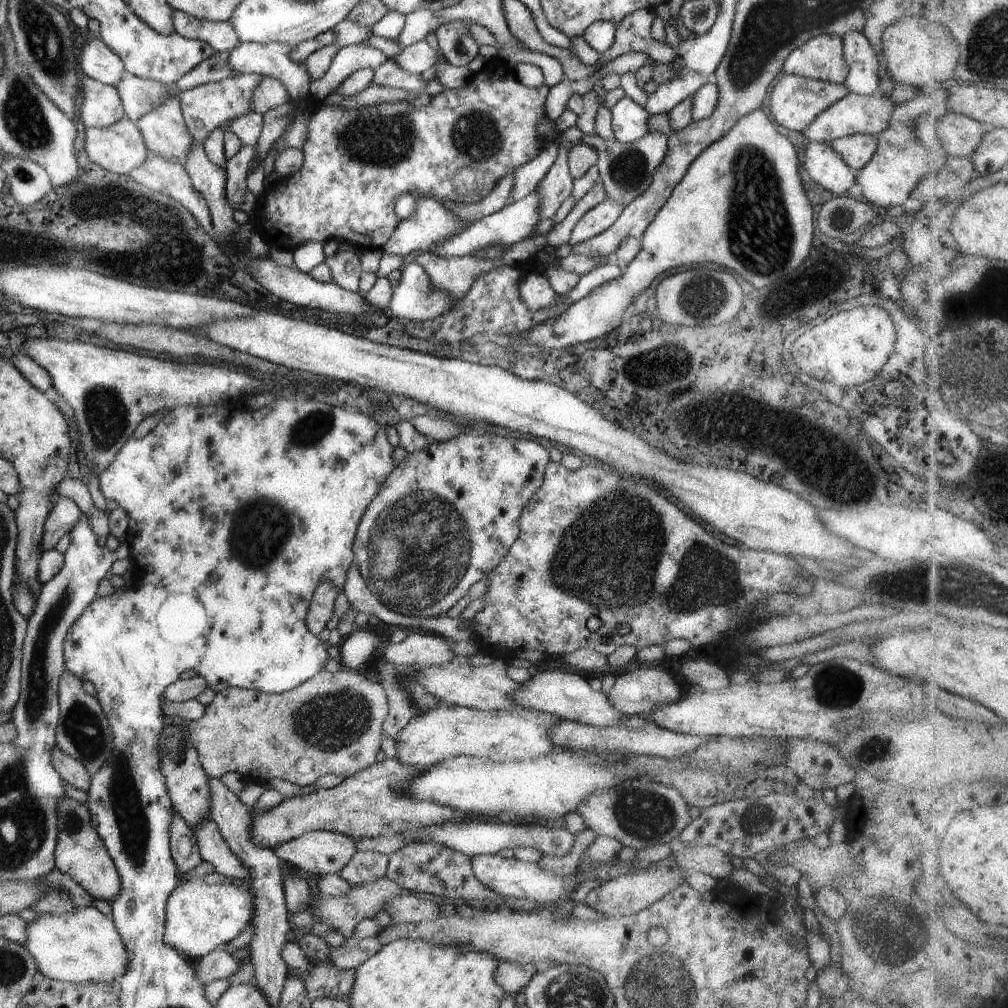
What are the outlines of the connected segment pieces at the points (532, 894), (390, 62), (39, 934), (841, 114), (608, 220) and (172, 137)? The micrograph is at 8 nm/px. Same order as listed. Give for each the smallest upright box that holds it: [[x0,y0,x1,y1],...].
[[469,855,579,904],[371,57,430,106],[22,906,127,985],[802,93,896,142],[567,199,621,246],[134,94,191,166]]

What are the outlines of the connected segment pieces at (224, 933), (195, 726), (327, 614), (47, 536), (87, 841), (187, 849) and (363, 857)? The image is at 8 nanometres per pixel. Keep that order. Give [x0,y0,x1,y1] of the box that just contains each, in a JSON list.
[[163,879,255,961],[165,667,388,786],[304,582,341,636],[39,496,81,553],[54,797,119,903],[169,812,202,875],[338,850,387,885]]

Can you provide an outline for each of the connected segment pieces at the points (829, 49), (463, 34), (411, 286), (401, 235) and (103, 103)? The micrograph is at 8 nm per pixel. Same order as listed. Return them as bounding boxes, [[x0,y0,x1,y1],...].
[[780,33,848,85],[433,20,478,67],[386,261,459,320],[380,196,469,256],[79,75,124,127]]

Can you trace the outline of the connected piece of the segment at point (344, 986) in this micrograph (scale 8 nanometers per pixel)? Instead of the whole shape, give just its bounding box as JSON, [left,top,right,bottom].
[288,962,355,1000]

